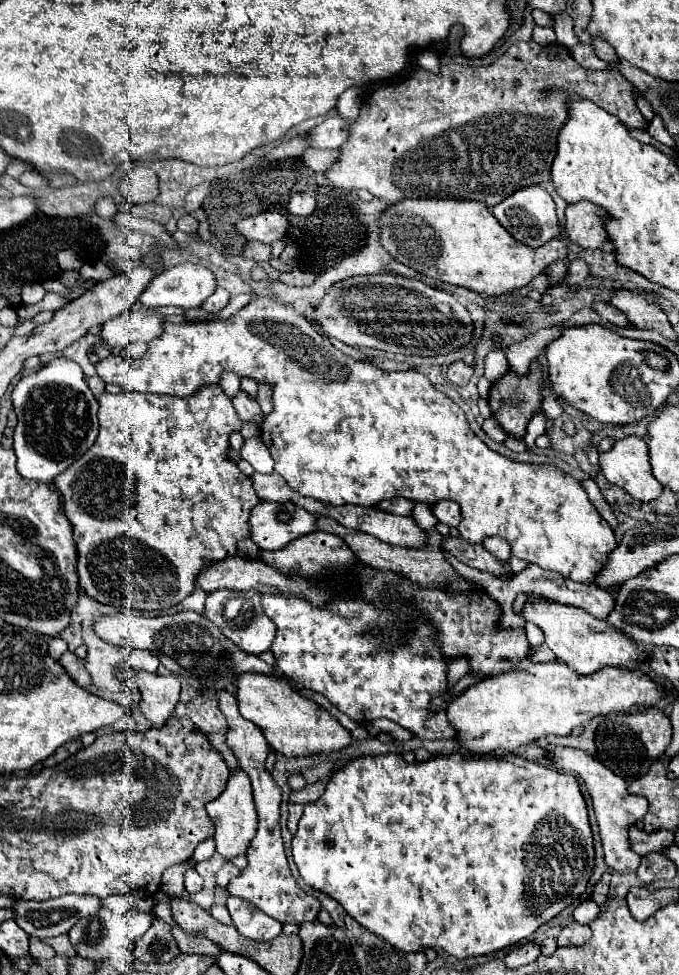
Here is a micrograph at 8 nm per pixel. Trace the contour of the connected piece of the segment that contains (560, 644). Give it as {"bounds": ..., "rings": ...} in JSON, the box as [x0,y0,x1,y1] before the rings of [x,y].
{"bounds":[520,595,648,675],"rings":[[[528,595],[520,617],[526,621],[532,621],[544,631],[546,645],[562,659],[566,665],[574,667],[574,671],[588,675],[592,671],[598,671],[602,667],[624,667],[624,669],[646,669],[644,659],[648,653],[640,649],[634,641],[626,639],[620,631],[614,631],[606,621],[600,621],[592,617],[588,611],[572,605],[562,605],[554,599],[542,597],[542,595]]]}

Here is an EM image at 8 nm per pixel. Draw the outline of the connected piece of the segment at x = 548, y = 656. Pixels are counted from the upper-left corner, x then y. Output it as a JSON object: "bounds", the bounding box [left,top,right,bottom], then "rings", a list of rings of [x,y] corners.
{"bounds":[528,645,556,663],"rings":[[[540,645],[540,647],[532,649],[532,653],[528,655],[528,661],[530,663],[548,663],[548,661],[556,661],[556,655],[546,645]]]}

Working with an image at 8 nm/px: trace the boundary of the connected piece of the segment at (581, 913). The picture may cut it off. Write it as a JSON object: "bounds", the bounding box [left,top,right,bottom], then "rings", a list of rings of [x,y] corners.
{"bounds":[574,901,600,925],"rings":[[[584,901],[574,909],[574,919],[582,925],[588,925],[594,917],[598,917],[598,913],[600,913],[600,907],[594,901]]]}

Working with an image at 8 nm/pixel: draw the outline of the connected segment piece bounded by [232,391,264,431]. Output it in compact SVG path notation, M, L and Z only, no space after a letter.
M238 391L238 395L234 395L232 403L234 403L234 409L236 409L238 417L242 419L242 423L256 423L258 431L262 431L264 413L262 413L256 397L250 397L246 391Z

